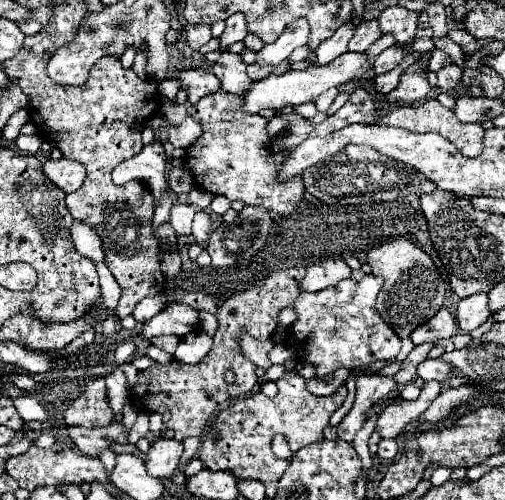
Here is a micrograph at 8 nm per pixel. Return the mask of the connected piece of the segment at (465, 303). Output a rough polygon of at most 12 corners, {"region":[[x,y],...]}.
{"region":[[473,294],[455,310],[457,326],[475,330],[489,318],[487,294]]}

